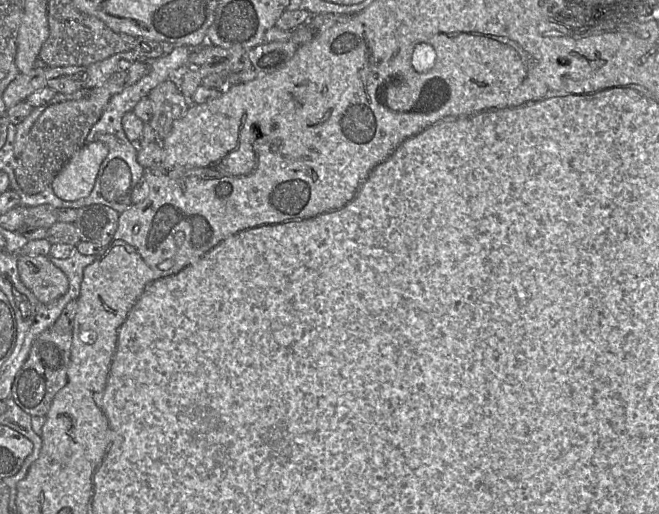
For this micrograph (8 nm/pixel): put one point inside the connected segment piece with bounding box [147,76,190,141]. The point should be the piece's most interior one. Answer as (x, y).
(168, 104)

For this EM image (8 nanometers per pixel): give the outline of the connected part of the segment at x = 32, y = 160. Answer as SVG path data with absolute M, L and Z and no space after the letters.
M138 59L113 74L103 85L91 89L88 97L47 107L33 124L25 148L16 159L15 177L21 189L28 195L35 195L51 186L67 162L87 143L90 130L102 116L110 99L138 82L147 73L146 61Z

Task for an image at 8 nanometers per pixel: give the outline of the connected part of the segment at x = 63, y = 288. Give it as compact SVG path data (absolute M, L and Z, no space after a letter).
M47 256L19 257L18 271L23 284L44 304L59 299L68 291L67 276Z

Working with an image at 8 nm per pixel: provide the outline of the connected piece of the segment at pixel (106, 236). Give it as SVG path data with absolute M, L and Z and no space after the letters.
M93 204L77 210L74 225L82 241L106 247L118 228L119 217L120 213L116 210L102 204Z

